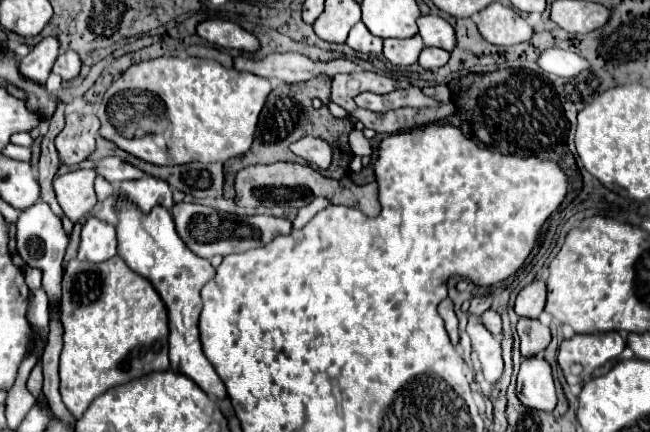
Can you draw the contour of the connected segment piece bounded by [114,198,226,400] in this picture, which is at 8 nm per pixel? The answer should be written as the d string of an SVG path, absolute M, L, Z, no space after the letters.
M114 200L114 210L118 214L118 254L120 258L140 276L148 278L160 298L168 308L168 326L170 326L170 368L174 372L182 372L184 376L192 378L208 396L226 398L226 388L202 352L200 332L198 332L198 316L202 310L200 290L202 286L212 280L212 264L206 258L196 256L186 248L186 244L178 238L174 230L172 216L166 208L156 206L150 214L142 214L124 200Z

